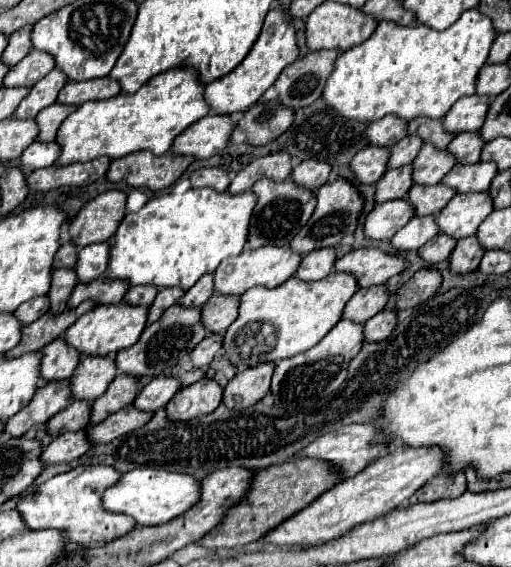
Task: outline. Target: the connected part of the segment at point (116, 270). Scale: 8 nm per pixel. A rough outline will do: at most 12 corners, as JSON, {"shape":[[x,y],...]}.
{"shape":[[254,191],[164,193],[120,223],[106,277],[188,291],[242,253]]}

